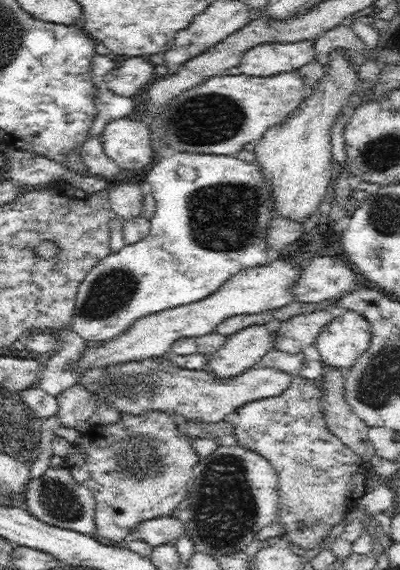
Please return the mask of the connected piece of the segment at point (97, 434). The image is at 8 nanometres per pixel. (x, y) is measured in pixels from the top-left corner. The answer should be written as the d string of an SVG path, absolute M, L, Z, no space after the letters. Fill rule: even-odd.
M160 411L146 412L142 416L124 412L116 423L91 425L88 431L72 444L64 457L65 466L96 499L95 534L100 538L122 545L130 538L138 524L156 517L172 515L178 504L186 498L188 483L192 481L192 468L200 457L191 447L191 439L183 433L182 427L173 416Z

